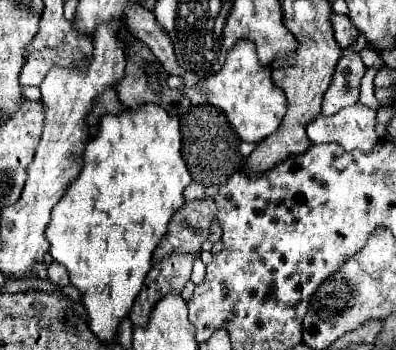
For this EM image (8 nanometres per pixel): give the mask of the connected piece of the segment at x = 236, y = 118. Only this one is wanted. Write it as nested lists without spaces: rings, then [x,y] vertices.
[[[248,39],[236,41],[236,47],[228,51],[224,67],[218,73],[210,75],[208,79],[200,81],[200,87],[210,91],[208,103],[224,111],[224,115],[228,117],[230,125],[234,127],[234,131],[240,135],[242,141],[260,143],[262,139],[272,135],[278,129],[286,111],[284,91],[280,91],[272,83],[270,67],[258,63],[256,45]]]

